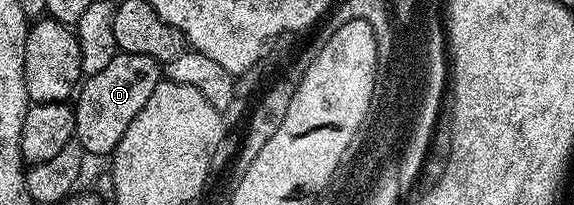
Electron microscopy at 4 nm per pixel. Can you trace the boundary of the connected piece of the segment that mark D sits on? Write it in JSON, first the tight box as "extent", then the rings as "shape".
{"extent":[75,51,163,157],"shape":[[[118,51],[115,58],[111,58],[104,70],[99,74],[85,76],[79,91],[76,93],[75,107],[75,140],[81,149],[90,157],[112,157],[119,146],[119,138],[127,134],[127,126],[135,122],[135,114],[143,110],[147,98],[155,94],[155,86],[163,79],[163,68],[158,61],[143,54],[131,54]]]}

